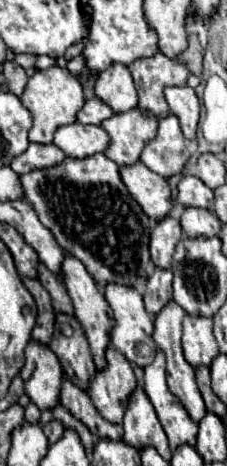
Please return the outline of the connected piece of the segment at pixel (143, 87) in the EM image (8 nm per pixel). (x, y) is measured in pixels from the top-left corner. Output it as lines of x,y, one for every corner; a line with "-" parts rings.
161,52
155,54
155,58
141,58
139,62
133,62
129,66
129,72
139,94
139,108
153,112
157,120
169,114
163,90
167,86
185,86
189,78
185,64
179,60
169,60

